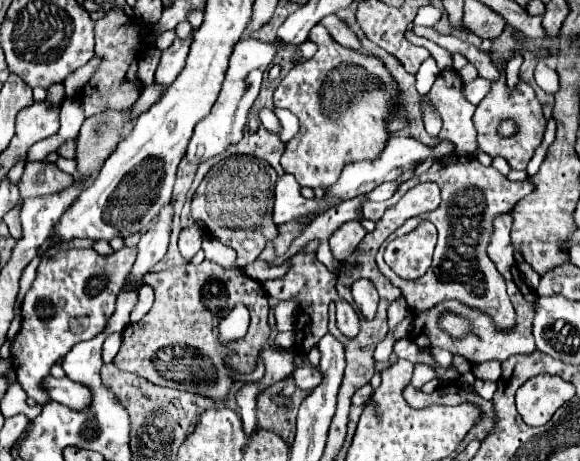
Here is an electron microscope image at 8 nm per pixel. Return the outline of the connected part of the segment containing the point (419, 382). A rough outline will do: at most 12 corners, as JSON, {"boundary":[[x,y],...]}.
{"boundary":[[417,364],[411,384],[421,388],[425,382],[435,378],[429,366]]}

